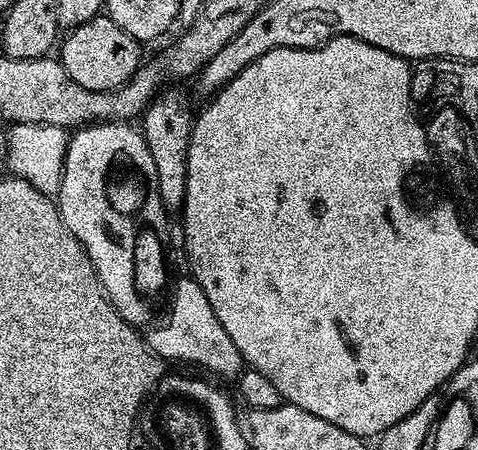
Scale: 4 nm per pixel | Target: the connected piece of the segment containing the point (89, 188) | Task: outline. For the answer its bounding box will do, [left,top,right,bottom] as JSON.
[56,122,172,329]

